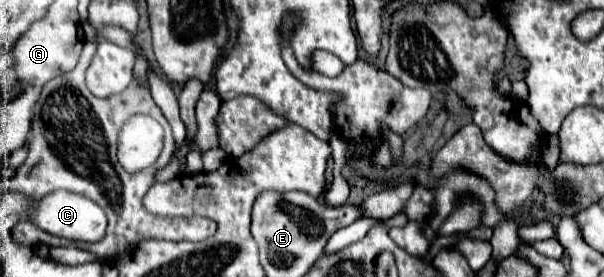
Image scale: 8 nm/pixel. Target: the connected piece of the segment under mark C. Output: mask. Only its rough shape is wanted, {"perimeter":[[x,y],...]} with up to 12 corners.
{"perimeter":[[75,192],[35,206],[41,230],[81,242],[105,236],[107,216]]}

